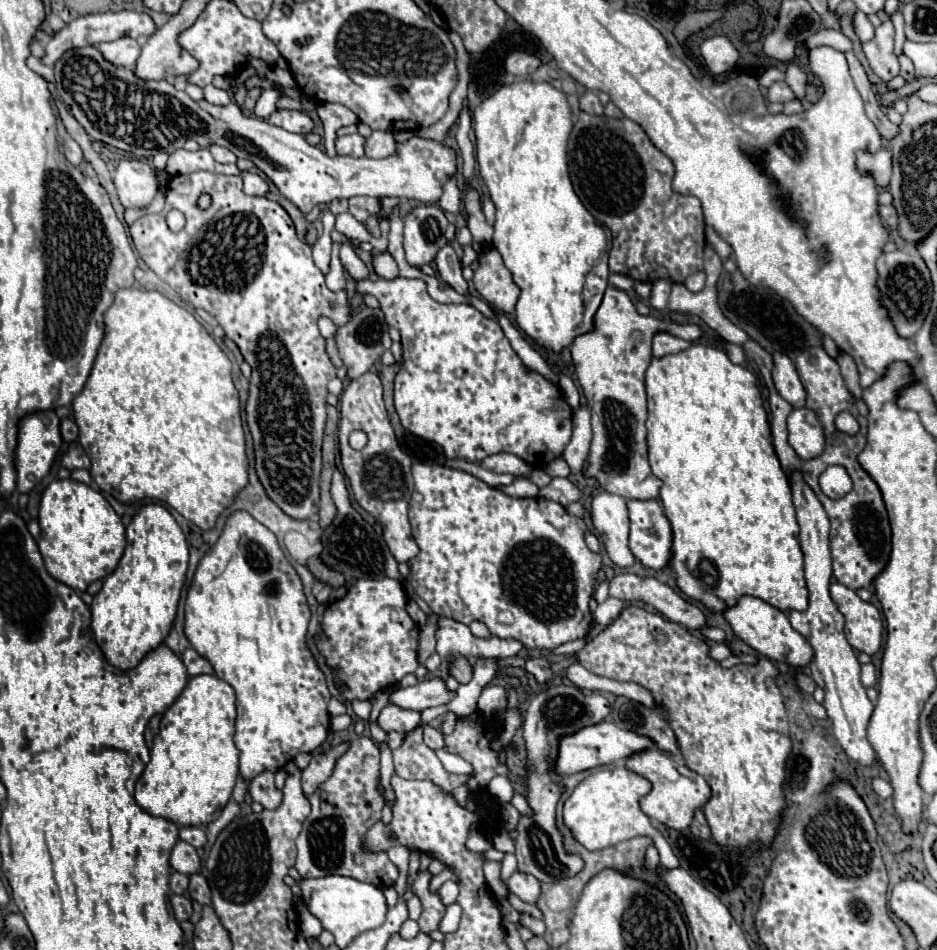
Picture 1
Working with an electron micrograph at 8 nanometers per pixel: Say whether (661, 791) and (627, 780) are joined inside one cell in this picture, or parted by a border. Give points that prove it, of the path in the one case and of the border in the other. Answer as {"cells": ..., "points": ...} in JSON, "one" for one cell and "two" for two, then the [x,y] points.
{"cells":"two","points":[[624,761],[628,769],[638,773],[638,775],[643,775],[652,782],[652,790],[648,795],[640,799],[640,807],[655,823]]}

